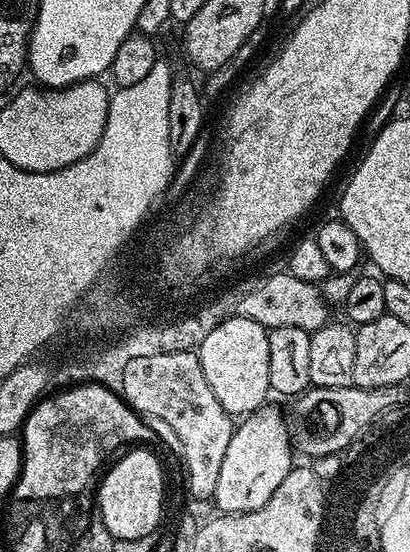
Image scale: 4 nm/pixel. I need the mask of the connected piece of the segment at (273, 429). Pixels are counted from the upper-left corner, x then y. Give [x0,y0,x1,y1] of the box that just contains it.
[212,403,295,513]

